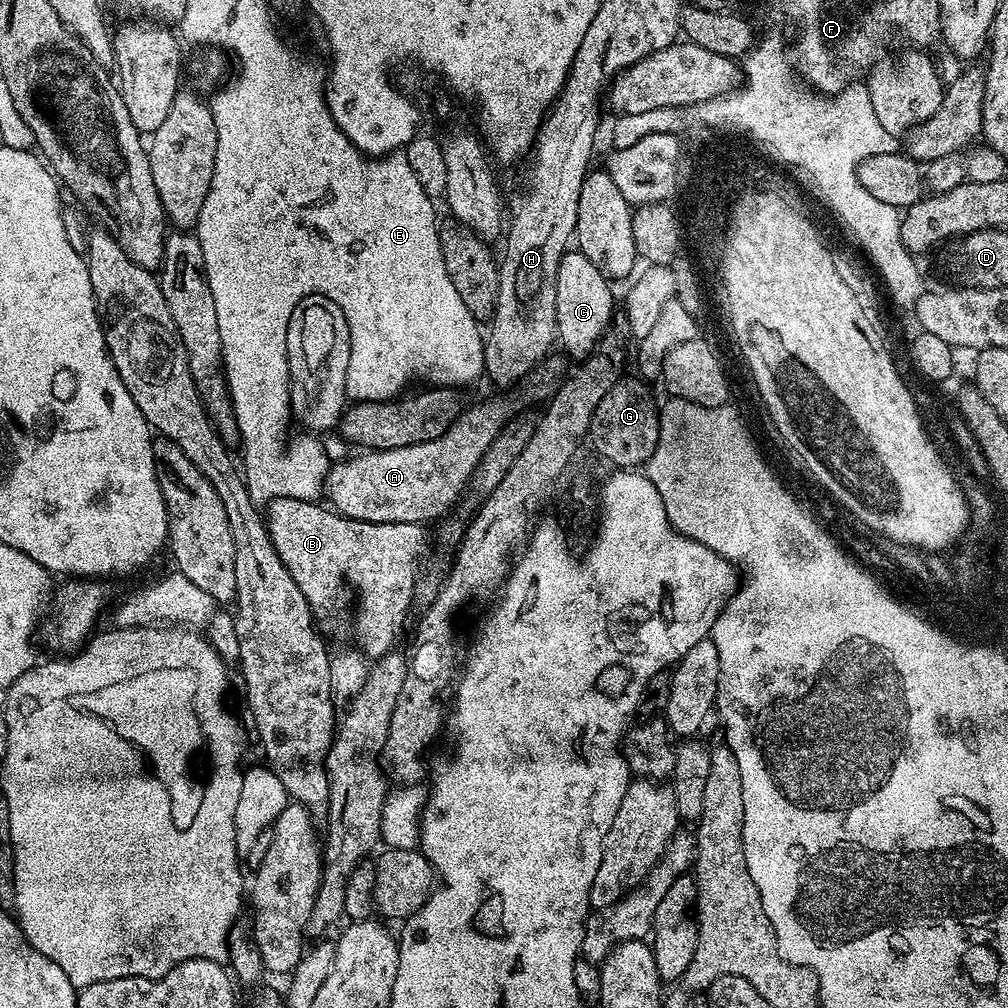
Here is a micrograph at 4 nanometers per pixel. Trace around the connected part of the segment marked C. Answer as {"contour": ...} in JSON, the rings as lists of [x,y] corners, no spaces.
{"contour":[[[569,250],[560,259],[556,279],[556,334],[559,343],[564,343],[565,350],[575,358],[587,357],[603,338],[612,320],[611,286],[609,277],[602,275],[598,266],[580,251]]]}

